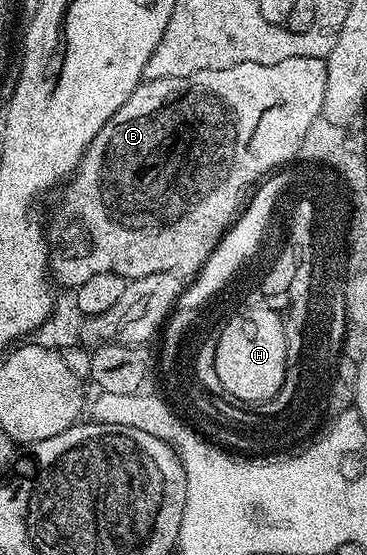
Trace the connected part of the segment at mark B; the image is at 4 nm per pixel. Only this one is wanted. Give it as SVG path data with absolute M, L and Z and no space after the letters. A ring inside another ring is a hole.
M283 58L283 62L274 64L243 62L239 66L227 66L227 70L199 70L199 74L187 74L183 78L164 76L158 80L145 80L138 84L131 98L127 98L127 102L123 102L123 106L115 110L115 114L103 126L103 130L95 134L93 141L85 148L80 168L60 189L62 200L57 204L57 213L54 214L53 221L50 224L48 221L47 224L47 239L51 245L49 266L52 279L60 287L62 284L69 290L76 290L94 274L107 274L108 272L119 274L126 282L147 278L147 274L199 273L212 257L213 251L224 238L225 232L237 219L239 209L246 203L254 185L264 181L274 170L288 165L291 162L288 160L298 159L304 146L307 128L313 126L317 117L321 115L326 90L327 66L325 61L319 58Z

